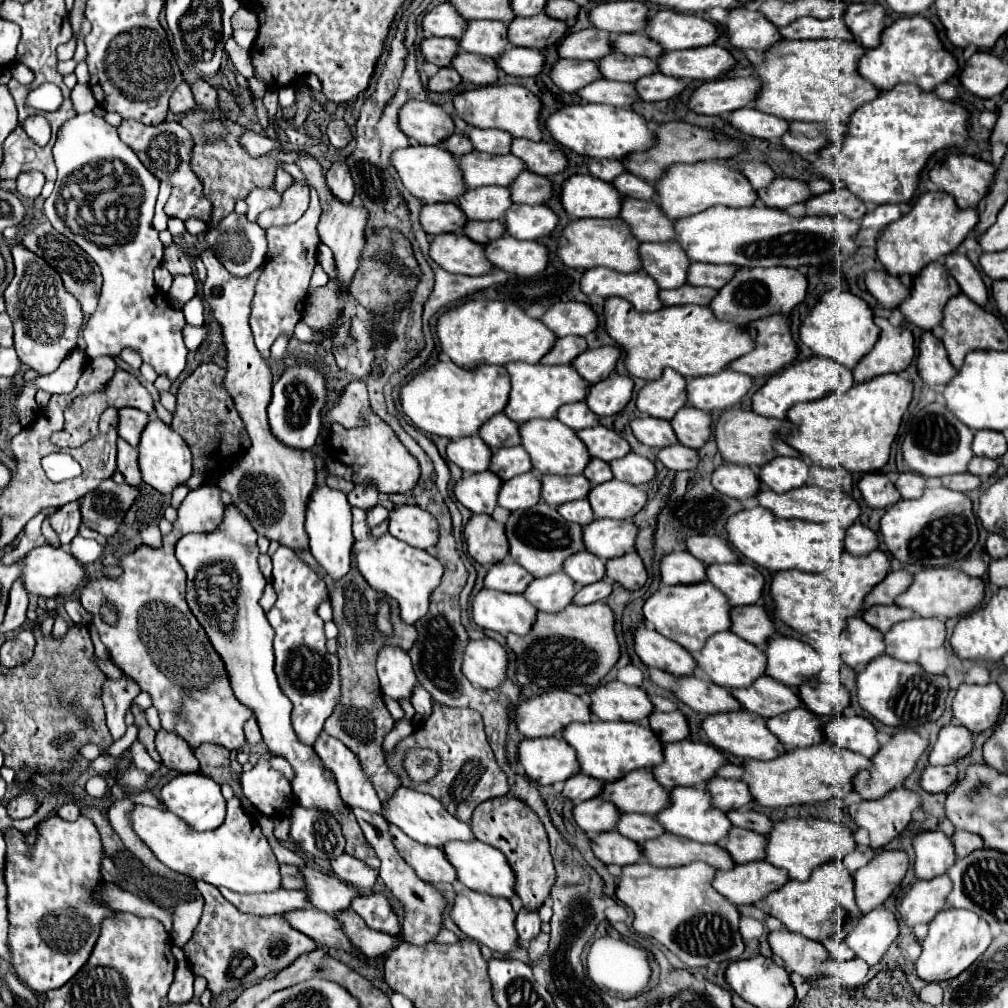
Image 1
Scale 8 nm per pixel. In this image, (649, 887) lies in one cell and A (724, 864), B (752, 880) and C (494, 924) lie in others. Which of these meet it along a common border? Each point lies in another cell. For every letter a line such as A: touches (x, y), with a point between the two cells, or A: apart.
A: touches (680, 865)
B: touches (720, 892)
C: apart

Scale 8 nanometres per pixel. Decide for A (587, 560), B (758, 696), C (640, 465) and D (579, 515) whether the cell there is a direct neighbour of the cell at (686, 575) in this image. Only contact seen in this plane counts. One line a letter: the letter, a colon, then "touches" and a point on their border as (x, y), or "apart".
A: apart
B: apart
C: apart
D: apart

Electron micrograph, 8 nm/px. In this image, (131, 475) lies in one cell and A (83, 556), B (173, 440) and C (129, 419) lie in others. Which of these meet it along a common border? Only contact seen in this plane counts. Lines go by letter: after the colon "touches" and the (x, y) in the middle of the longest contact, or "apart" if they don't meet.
A: apart
B: touches (139, 466)
C: touches (127, 442)

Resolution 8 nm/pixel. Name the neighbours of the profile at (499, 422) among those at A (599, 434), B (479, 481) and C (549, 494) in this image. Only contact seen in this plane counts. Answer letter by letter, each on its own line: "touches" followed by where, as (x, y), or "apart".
A: apart
B: apart
C: apart

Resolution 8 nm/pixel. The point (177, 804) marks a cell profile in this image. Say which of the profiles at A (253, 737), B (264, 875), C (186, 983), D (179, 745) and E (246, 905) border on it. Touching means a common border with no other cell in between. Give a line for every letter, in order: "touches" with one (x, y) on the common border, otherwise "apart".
A: apart
B: touches (195, 828)
C: apart
D: touches (186, 772)
E: apart

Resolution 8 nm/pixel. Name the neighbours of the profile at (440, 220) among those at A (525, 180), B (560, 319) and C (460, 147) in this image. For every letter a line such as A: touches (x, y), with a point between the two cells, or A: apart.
A: apart
B: apart
C: apart

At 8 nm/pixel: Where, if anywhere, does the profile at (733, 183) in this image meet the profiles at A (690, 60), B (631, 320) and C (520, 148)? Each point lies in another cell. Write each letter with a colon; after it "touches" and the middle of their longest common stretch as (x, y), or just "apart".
A: apart
B: apart
C: apart

